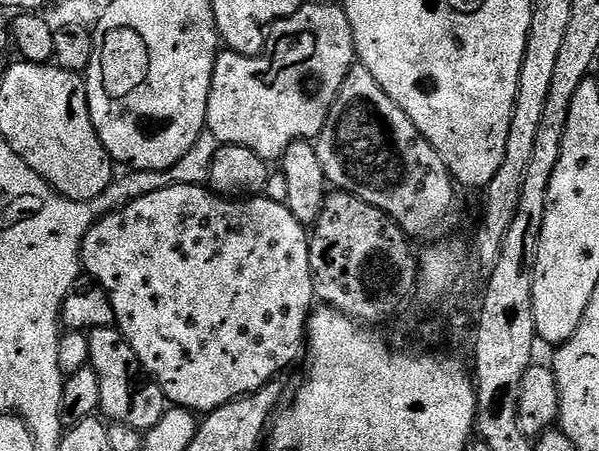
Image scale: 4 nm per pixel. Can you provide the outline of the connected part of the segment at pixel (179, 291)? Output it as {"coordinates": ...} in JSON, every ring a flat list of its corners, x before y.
{"coordinates":[[173,184,164,190,144,194,130,204,107,212,90,227,82,243,82,267,85,275,104,286,112,302,114,324,137,354,138,363,162,387,162,393,171,405,187,408,195,414,211,412,241,396,252,396,264,385,277,381,282,368,303,355,306,326,316,304,308,228,296,219,290,208,280,202,272,202,264,194,253,198,227,198,201,184]]}

